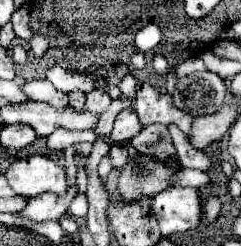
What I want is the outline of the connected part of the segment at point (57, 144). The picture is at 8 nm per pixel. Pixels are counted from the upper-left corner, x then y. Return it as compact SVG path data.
M58 126L58 128L48 136L46 146L48 146L50 150L64 150L64 148L76 144L76 142L94 142L94 138L96 138L94 130L64 130L64 128Z

